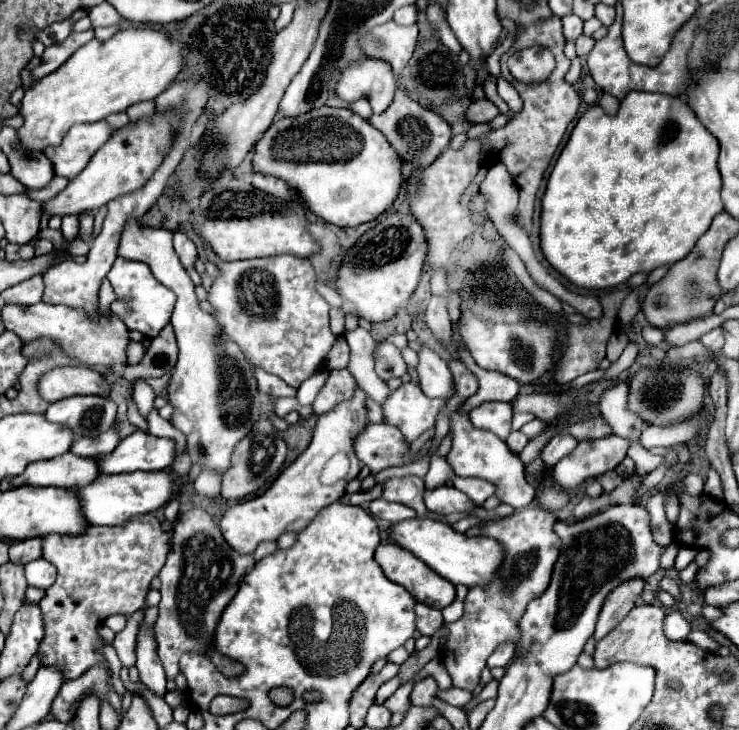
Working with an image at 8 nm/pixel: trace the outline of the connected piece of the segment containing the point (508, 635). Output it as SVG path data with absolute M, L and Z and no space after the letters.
M522 508L520 512L514 512L512 516L498 522L488 522L482 528L482 534L502 542L506 548L506 558L490 588L470 588L464 600L464 616L454 624L446 624L450 636L446 650L442 652L442 662L456 688L474 690L479 684L488 656L500 644L516 644L520 640L518 620L522 618L522 612L526 612L528 602L548 588L554 564L558 560L560 540L552 530L554 522L556 516L552 512L546 512L542 508Z

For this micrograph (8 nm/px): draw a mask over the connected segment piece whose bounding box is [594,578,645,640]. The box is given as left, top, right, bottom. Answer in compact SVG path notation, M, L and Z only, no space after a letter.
M641 578L625 581L614 588L614 592L610 592L610 596L606 596L606 600L602 604L602 612L598 616L596 632L594 632L596 640L604 638L620 620L624 620L624 616L635 606L641 595L644 583L645 580Z

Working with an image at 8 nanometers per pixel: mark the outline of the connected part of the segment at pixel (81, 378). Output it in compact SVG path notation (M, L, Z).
M66 366L66 368L54 368L46 372L40 378L38 390L44 400L56 402L68 396L110 396L110 384L104 380L104 376L92 368L84 366Z

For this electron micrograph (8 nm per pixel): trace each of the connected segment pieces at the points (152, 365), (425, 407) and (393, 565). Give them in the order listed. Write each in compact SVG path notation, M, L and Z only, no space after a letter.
M166 324L162 332L152 338L152 344L140 364L136 366L128 365L124 368L122 377L127 381L134 381L139 378L156 378L170 374L174 370L178 358L178 346L174 338L174 328L172 324Z
M406 382L400 388L392 390L390 398L386 398L382 402L382 412L384 412L384 424L392 424L396 426L408 444L412 444L418 436L422 436L426 430L430 430L436 424L436 416L440 414L440 410L446 406L450 398L428 398L422 388L416 382Z
M382 544L382 546L378 546L374 558L376 558L376 562L380 564L382 572L386 574L386 578L390 578L392 582L398 582L400 586L404 586L404 588L412 594L412 598L418 600L418 602L422 602L422 604L428 604L428 606L432 606L432 608L442 610L442 608L450 606L452 600L456 598L456 588L454 588L454 584L452 584L450 580L438 576L438 574L436 574L432 568L428 568L420 558L416 558L412 552L404 550L404 548L398 546L398 544Z

